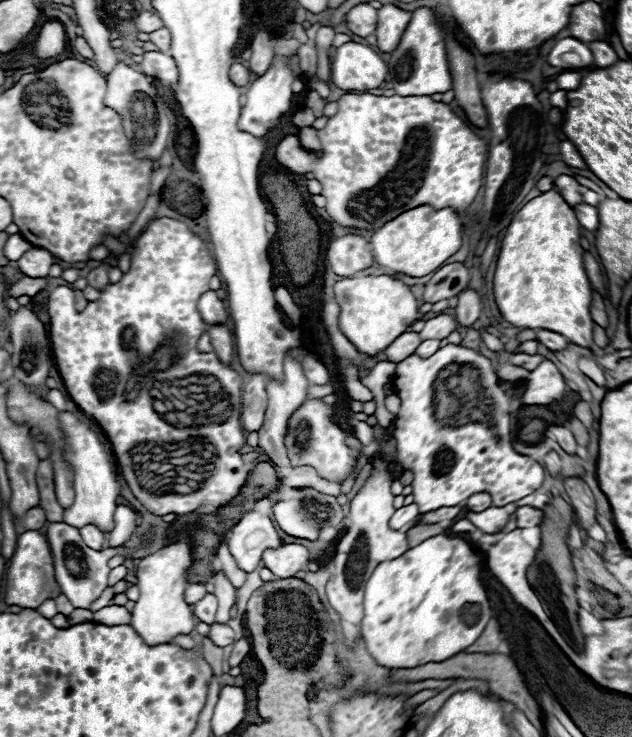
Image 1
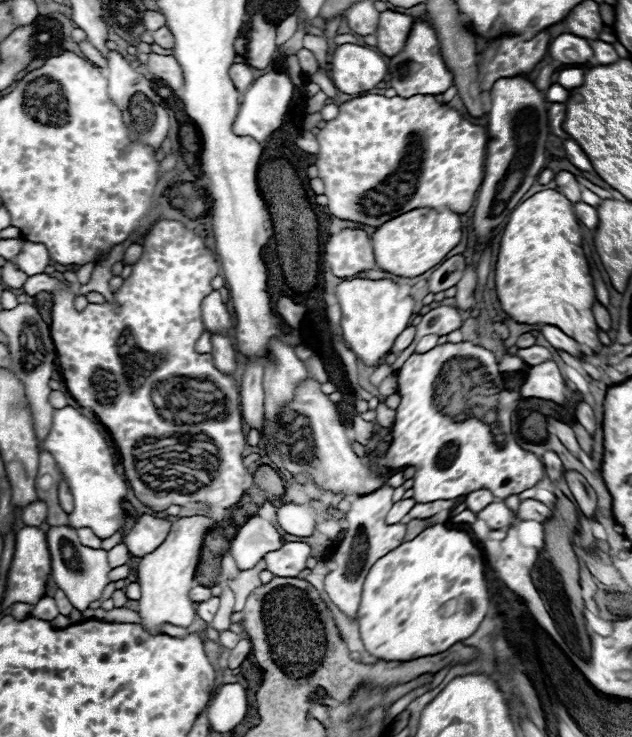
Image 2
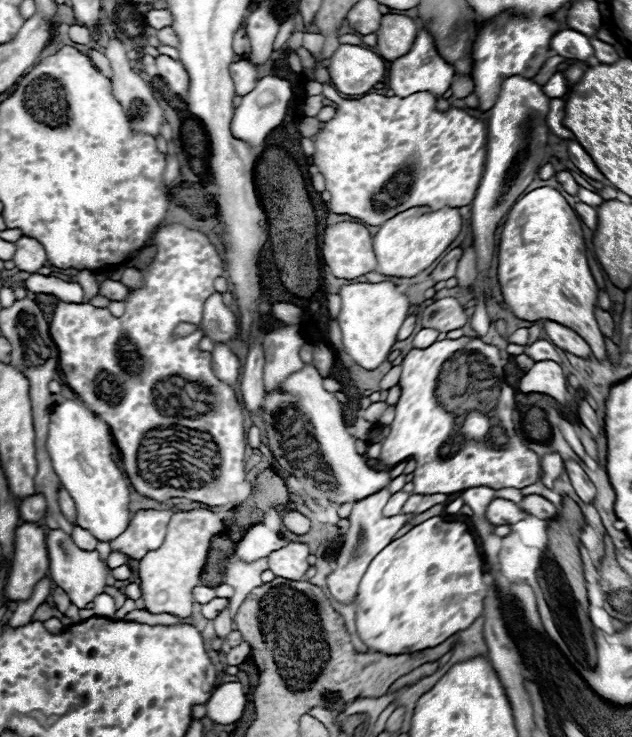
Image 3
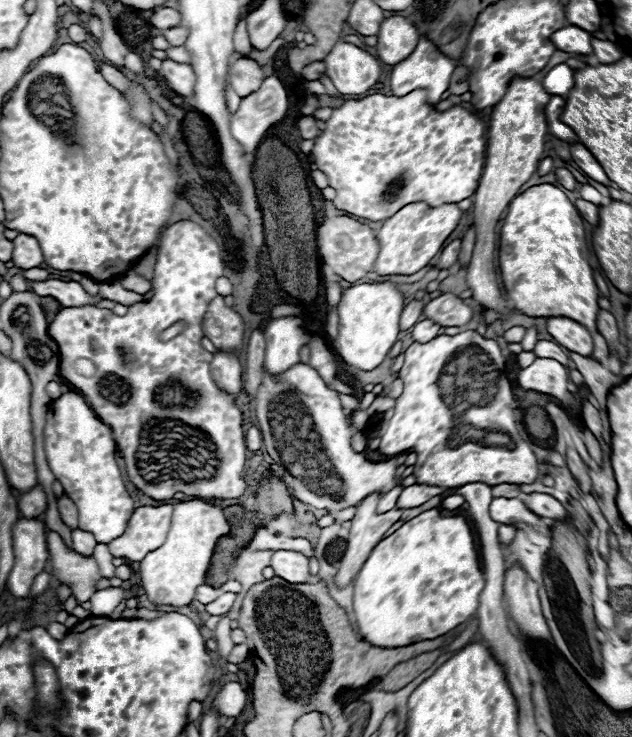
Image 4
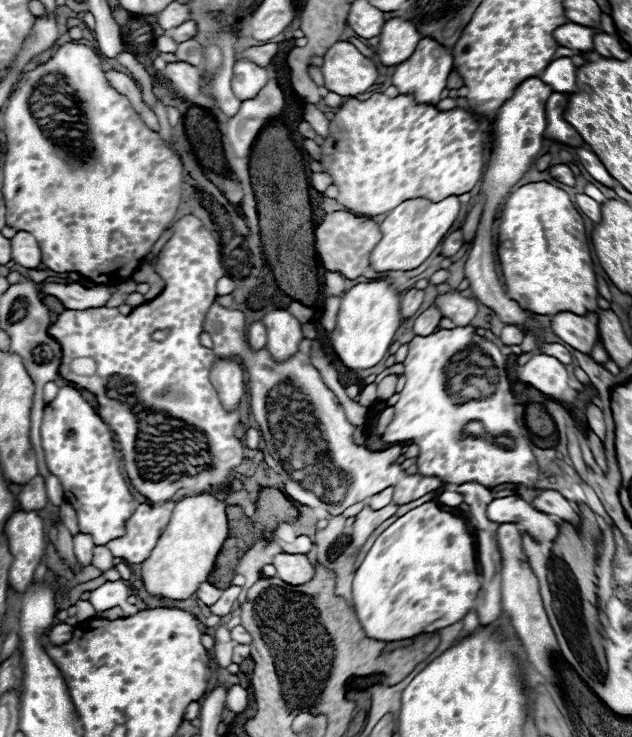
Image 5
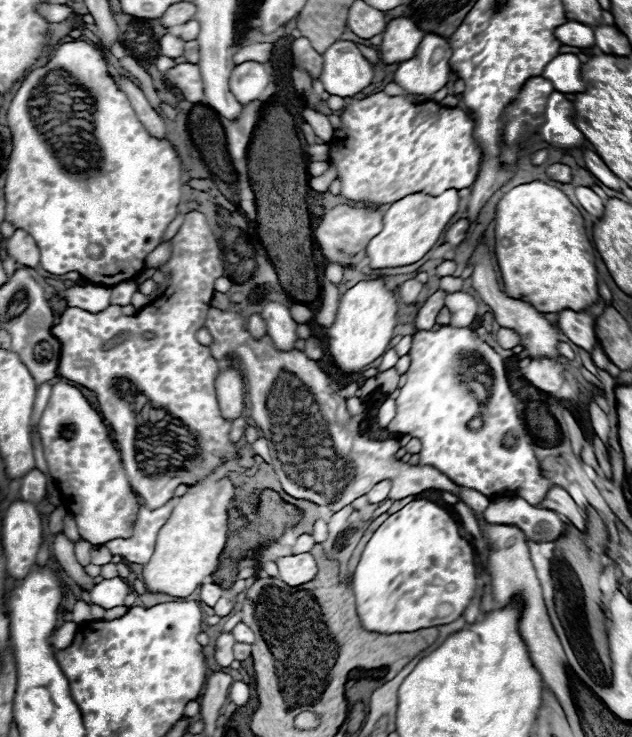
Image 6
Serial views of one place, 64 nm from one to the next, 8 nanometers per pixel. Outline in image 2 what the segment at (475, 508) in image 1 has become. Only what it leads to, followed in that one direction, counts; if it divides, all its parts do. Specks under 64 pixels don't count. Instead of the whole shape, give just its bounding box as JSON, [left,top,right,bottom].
[464,490,494,514]

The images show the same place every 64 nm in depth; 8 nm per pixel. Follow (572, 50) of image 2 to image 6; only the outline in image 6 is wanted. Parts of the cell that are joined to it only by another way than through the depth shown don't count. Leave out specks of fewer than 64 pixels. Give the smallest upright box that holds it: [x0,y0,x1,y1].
[556,22,594,48]

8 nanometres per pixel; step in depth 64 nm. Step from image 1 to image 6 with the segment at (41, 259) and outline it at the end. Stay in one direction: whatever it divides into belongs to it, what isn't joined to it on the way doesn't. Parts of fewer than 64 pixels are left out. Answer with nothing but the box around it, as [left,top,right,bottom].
[6,230,40,266]

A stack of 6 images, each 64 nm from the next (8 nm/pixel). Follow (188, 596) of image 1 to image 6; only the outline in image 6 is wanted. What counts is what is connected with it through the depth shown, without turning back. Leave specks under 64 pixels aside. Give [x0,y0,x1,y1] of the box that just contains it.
[200,582,222,606]

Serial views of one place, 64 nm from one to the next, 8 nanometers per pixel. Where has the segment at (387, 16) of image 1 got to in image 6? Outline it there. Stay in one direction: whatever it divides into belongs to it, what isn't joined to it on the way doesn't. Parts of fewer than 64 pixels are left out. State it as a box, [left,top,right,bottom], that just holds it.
[380,18,424,64]

